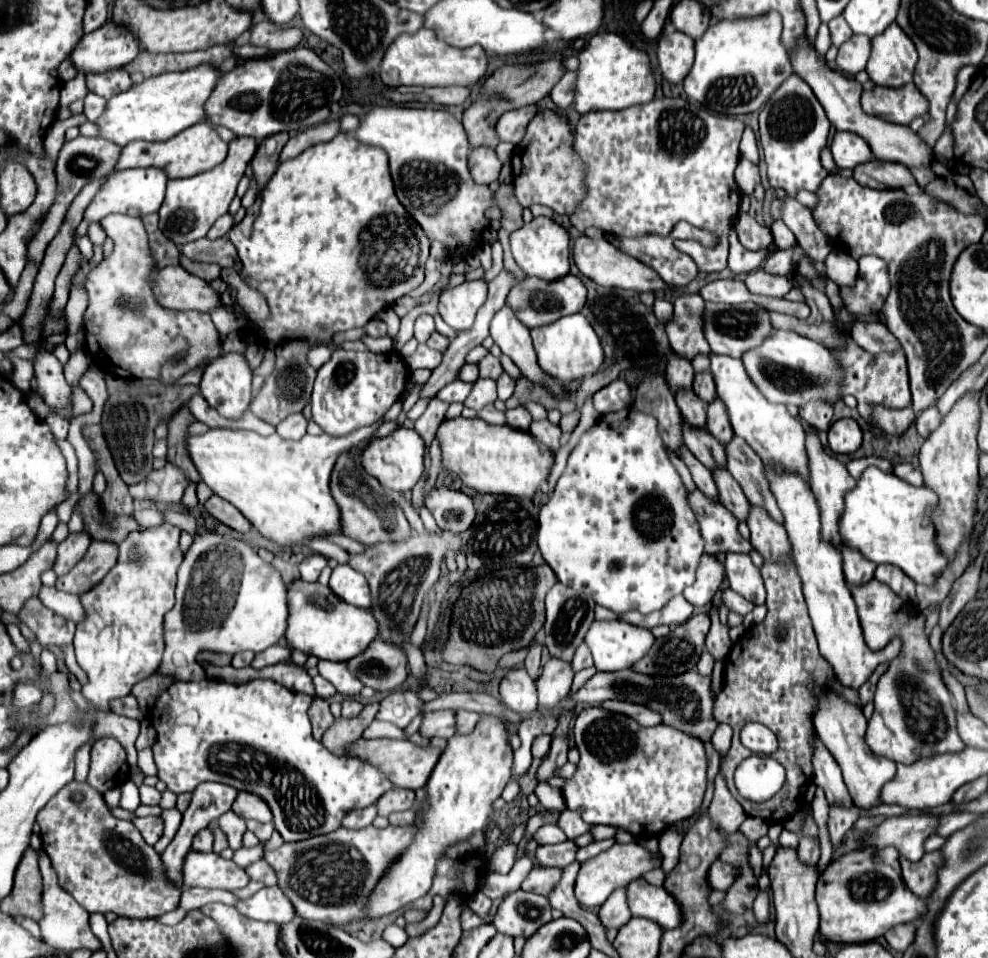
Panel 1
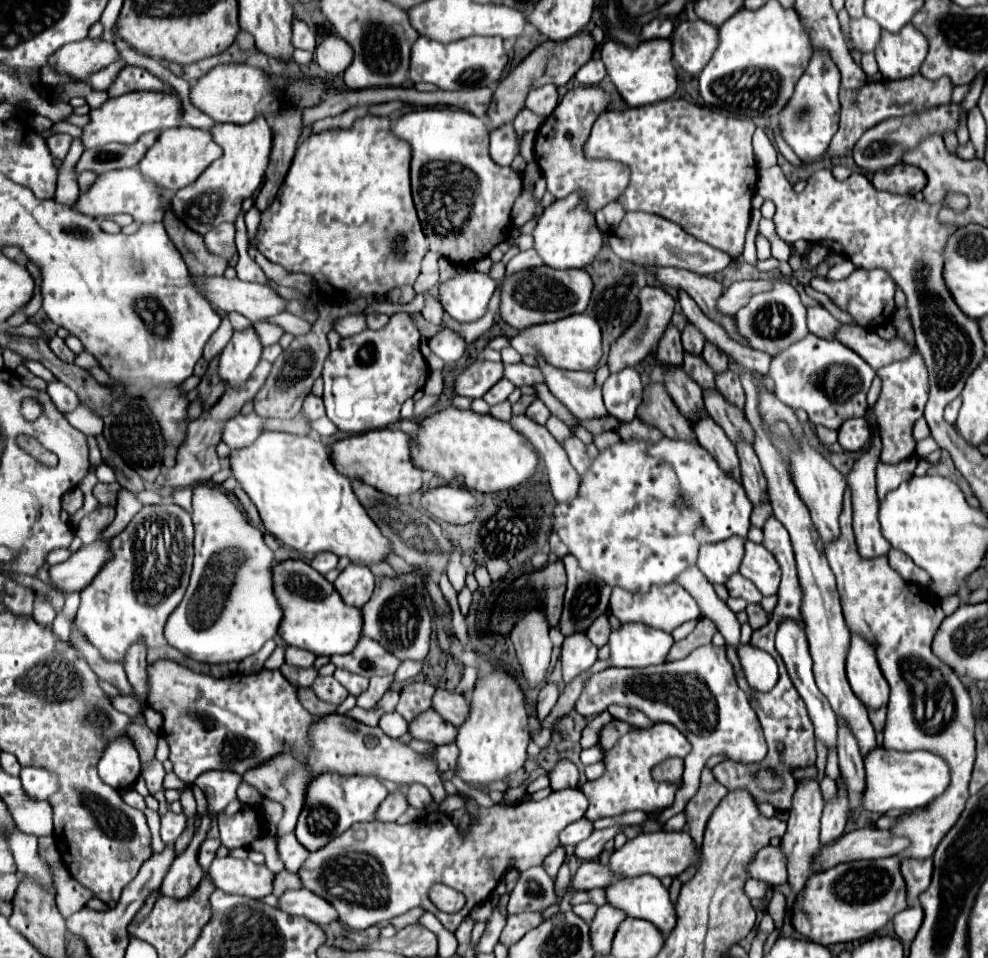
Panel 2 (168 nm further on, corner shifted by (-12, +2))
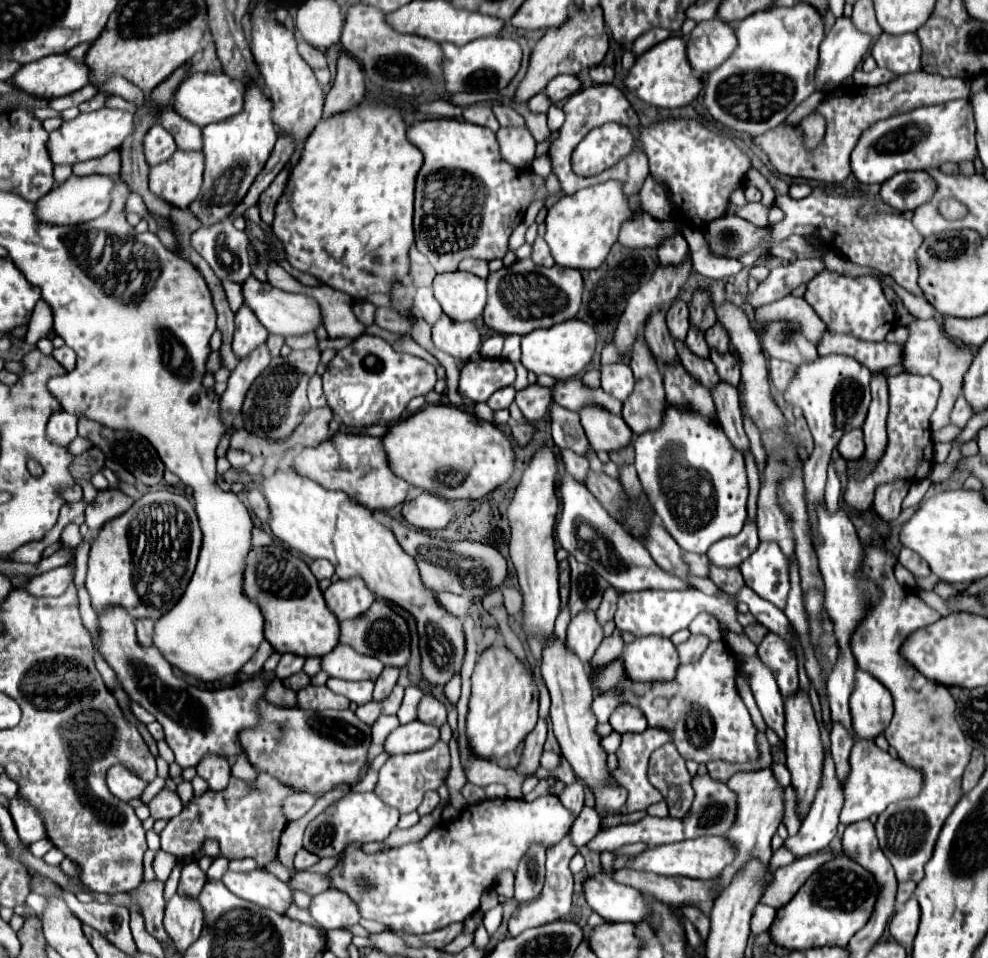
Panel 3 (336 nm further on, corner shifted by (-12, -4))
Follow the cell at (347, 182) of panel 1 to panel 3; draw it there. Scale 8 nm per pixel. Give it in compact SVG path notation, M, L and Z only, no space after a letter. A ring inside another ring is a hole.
M360 105L360 109L350 109L348 113L342 113L342 115L336 115L336 117L328 117L324 121L320 121L314 131L310 133L310 137L306 139L304 143L304 149L302 149L302 155L300 155L300 161L298 165L292 169L292 175L288 179L288 185L286 185L286 199L288 199L288 205L286 203L278 203L276 205L276 217L274 217L274 223L272 223L272 231L274 235L278 237L278 241L282 243L284 247L284 253L286 253L286 261L300 269L300 271L306 271L306 273L312 273L314 277L318 277L322 283L342 291L342 293L348 293L348 295L372 295L372 293L390 293L392 287L396 283L400 283L408 271L410 271L410 247L414 245L414 225L412 225L412 205L414 205L414 179L416 179L416 173L420 171L420 165L422 165L422 157L420 157L420 151L406 139L406 123L402 121L400 113L392 107L384 107L384 105Z

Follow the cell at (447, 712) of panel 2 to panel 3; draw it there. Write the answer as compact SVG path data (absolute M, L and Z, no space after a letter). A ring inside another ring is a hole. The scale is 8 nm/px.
M424 695L420 701L420 709L418 709L418 721L442 727L446 723L446 719L448 719L446 705L432 695Z

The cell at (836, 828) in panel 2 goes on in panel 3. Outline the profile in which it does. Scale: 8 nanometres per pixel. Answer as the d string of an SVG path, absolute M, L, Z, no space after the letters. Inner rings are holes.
M834 725L830 739L832 739L832 759L836 765L836 777L838 777L838 783L842 787L848 779L848 773L850 773L848 759L850 759L850 749L852 749L854 741L848 737L848 733L844 733L842 725Z

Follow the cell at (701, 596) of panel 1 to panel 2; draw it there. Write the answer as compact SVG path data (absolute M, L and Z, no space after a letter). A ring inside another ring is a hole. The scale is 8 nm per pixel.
M724 539L724 543L702 545L698 551L698 569L710 583L726 583L728 575L734 575L744 557L746 539Z

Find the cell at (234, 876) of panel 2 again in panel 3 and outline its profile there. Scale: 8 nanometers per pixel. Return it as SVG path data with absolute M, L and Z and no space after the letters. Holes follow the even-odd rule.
M256 869L248 873L226 871L222 883L240 899L248 899L260 907L284 913L292 903L292 891L286 883L276 879L266 869Z

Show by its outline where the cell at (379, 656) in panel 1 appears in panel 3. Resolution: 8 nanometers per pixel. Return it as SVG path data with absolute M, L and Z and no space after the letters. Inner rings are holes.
M338 645L332 653L328 653L328 657L322 657L322 669L330 677L346 681L376 681L384 669L384 663L376 657L354 651L350 645Z

